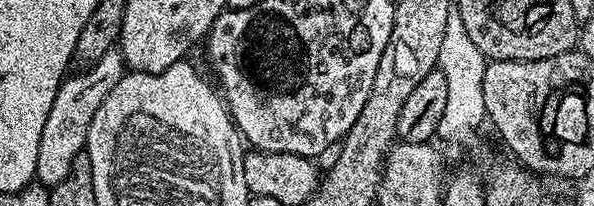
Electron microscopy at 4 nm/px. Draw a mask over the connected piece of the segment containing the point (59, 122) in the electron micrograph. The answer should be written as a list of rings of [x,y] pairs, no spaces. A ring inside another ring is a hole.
[[[112,50],[101,54],[97,62],[86,65],[79,73],[68,75],[59,85],[57,94],[53,98],[53,106],[49,106],[49,118],[45,118],[45,126],[41,129],[41,146],[37,146],[37,170],[35,180],[53,189],[57,182],[65,182],[65,174],[73,166],[73,158],[81,154],[87,147],[87,135],[89,134],[89,122],[93,114],[105,102],[109,90],[121,82],[125,74],[123,53]]]

